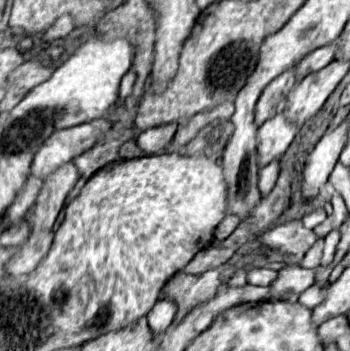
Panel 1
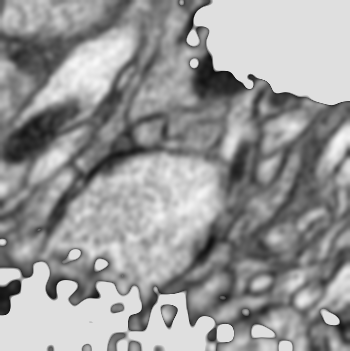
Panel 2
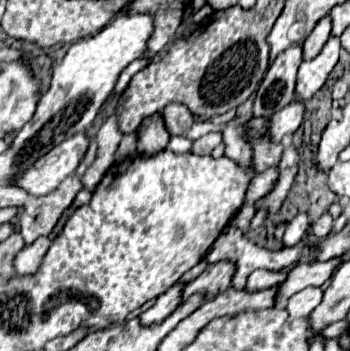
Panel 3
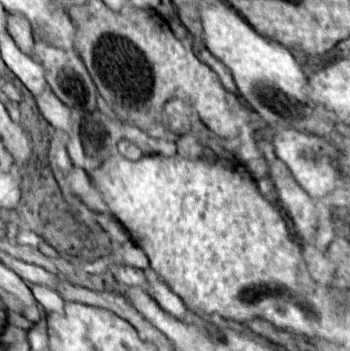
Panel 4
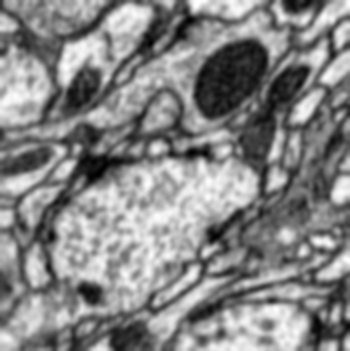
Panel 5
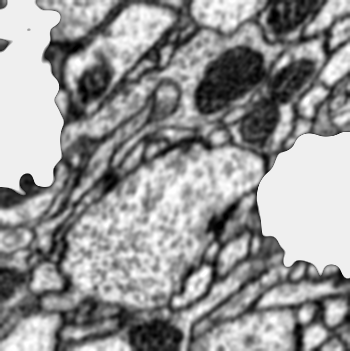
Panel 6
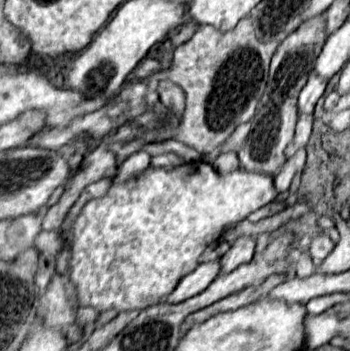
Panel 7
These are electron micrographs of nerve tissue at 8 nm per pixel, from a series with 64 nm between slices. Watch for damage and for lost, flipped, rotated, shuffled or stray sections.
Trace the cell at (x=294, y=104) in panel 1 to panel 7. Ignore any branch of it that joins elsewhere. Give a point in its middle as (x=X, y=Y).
(x=340, y=47)

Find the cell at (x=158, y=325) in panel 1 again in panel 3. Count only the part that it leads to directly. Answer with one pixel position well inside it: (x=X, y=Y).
(x=166, y=304)

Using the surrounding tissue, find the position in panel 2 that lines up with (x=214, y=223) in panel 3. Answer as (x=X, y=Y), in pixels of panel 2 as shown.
(x=202, y=233)

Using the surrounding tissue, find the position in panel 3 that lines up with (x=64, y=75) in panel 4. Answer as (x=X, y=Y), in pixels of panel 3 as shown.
(x=284, y=76)

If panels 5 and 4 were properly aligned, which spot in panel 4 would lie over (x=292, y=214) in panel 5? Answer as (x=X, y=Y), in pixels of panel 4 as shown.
(x=56, y=218)

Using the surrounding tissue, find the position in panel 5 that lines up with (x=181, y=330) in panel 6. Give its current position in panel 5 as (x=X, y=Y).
(x=165, y=324)

